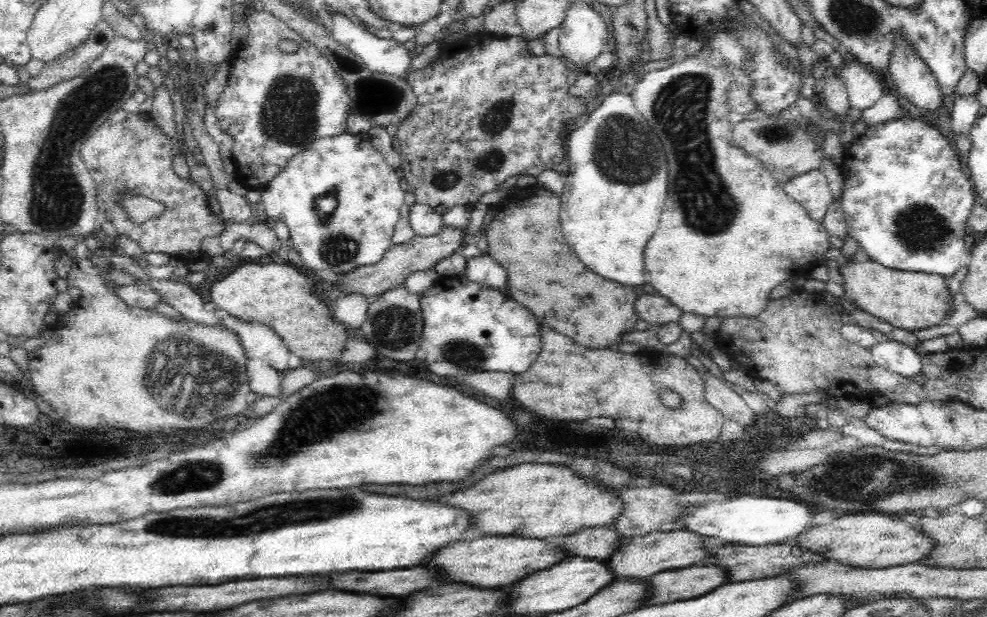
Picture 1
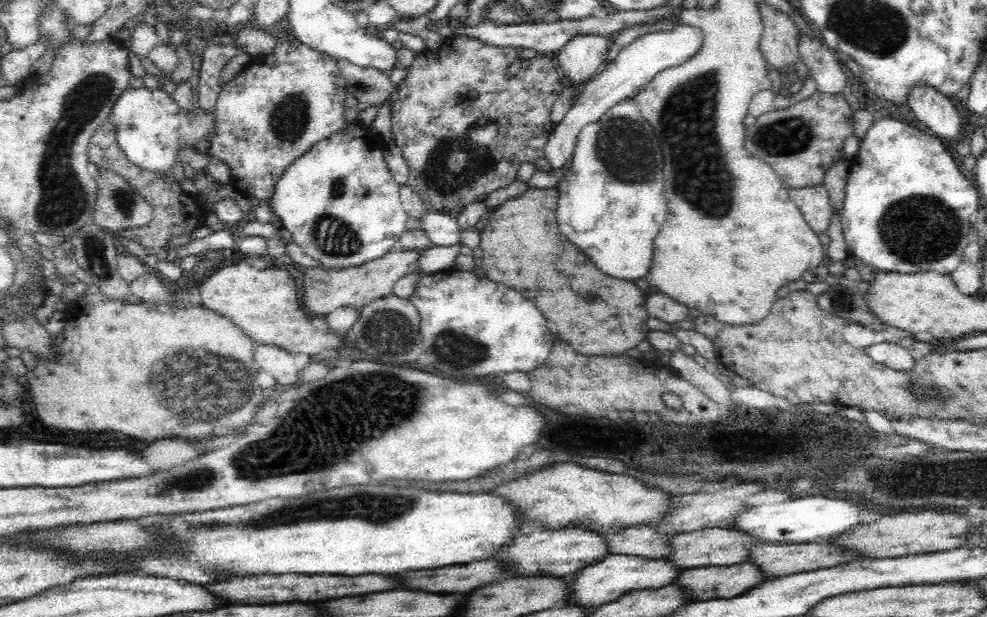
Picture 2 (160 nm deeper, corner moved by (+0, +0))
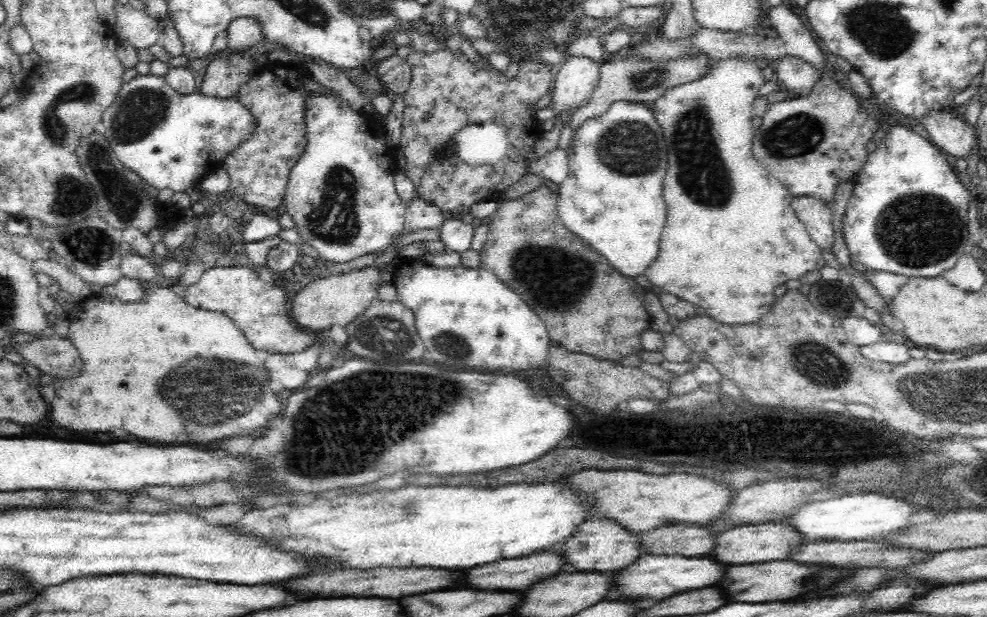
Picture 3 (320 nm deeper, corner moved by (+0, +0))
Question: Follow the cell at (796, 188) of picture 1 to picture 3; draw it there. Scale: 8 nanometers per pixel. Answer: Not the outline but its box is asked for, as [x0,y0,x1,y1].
[791,195,835,252]

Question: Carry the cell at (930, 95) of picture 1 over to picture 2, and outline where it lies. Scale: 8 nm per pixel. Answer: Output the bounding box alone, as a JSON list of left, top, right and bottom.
[908,86,964,145]

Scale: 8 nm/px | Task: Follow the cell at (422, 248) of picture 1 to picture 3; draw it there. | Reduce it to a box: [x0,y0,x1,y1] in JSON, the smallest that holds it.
[292,258,397,333]

